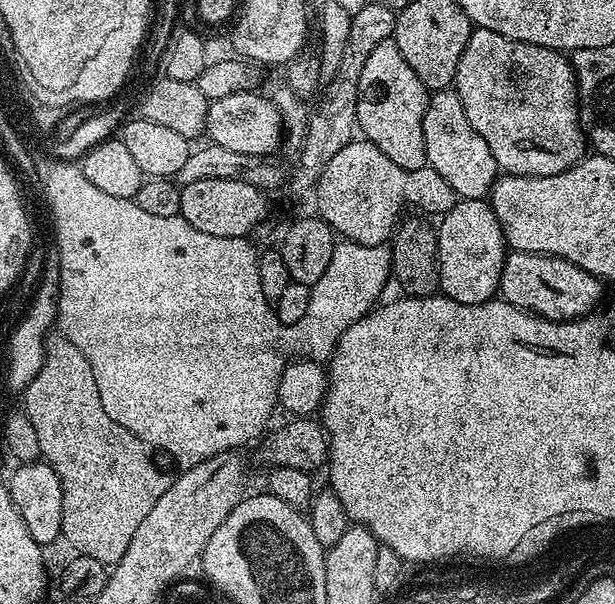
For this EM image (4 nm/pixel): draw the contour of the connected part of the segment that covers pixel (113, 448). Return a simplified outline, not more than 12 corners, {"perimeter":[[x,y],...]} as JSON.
{"perimeter":[[46,343],[24,412],[64,493],[64,543],[107,565],[172,482]]}

